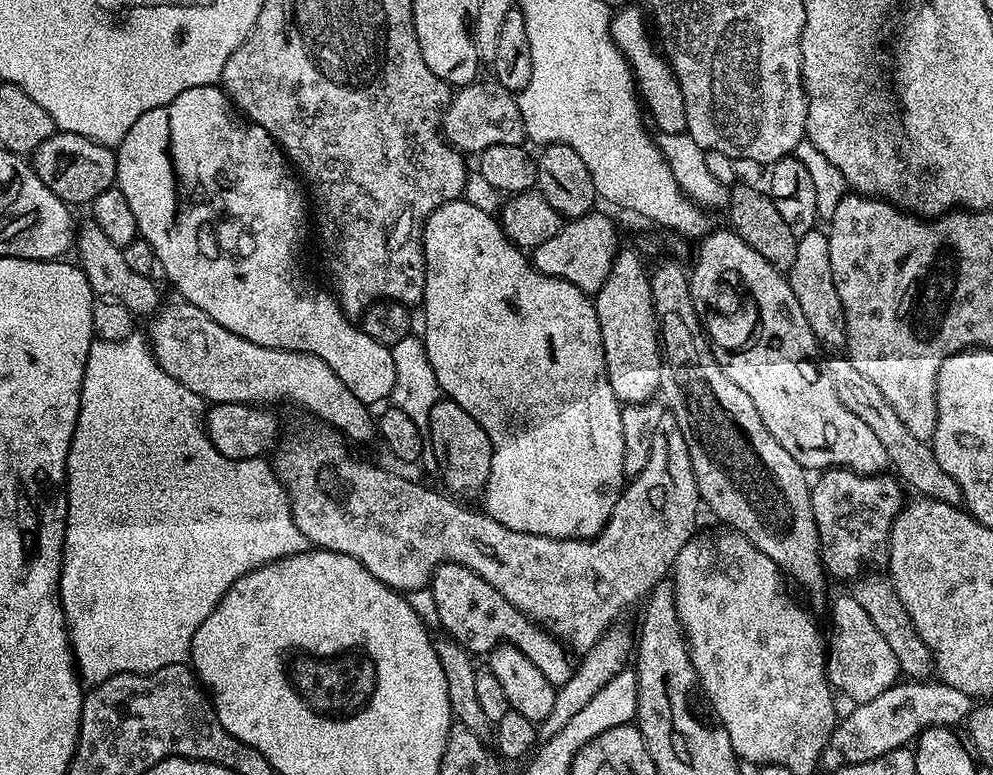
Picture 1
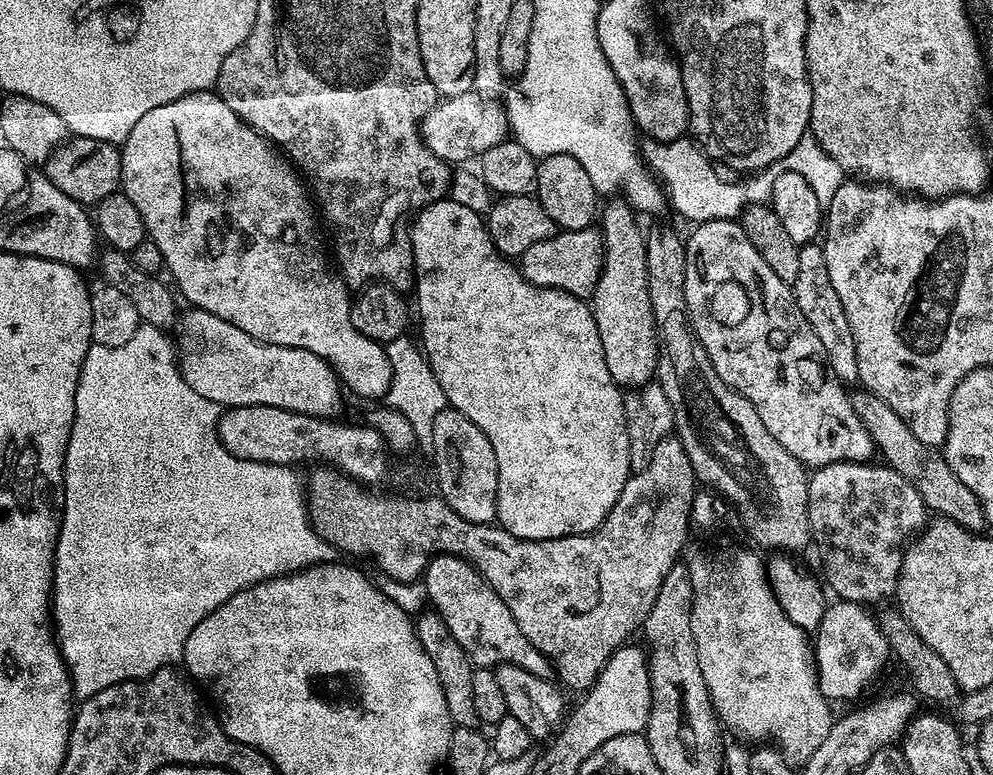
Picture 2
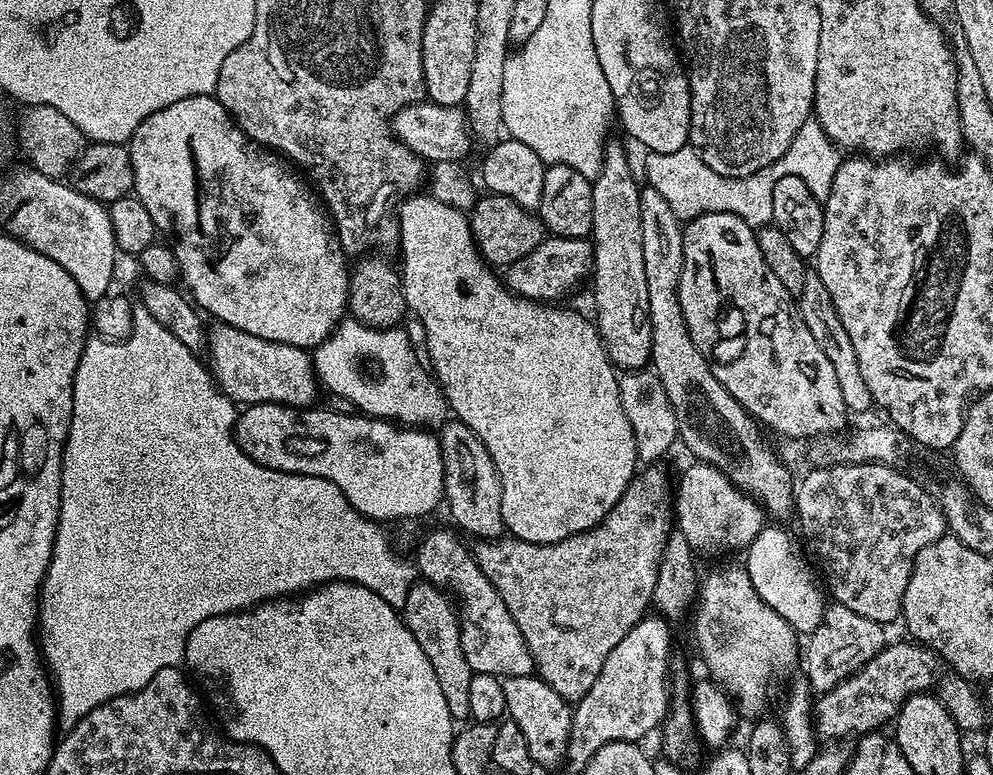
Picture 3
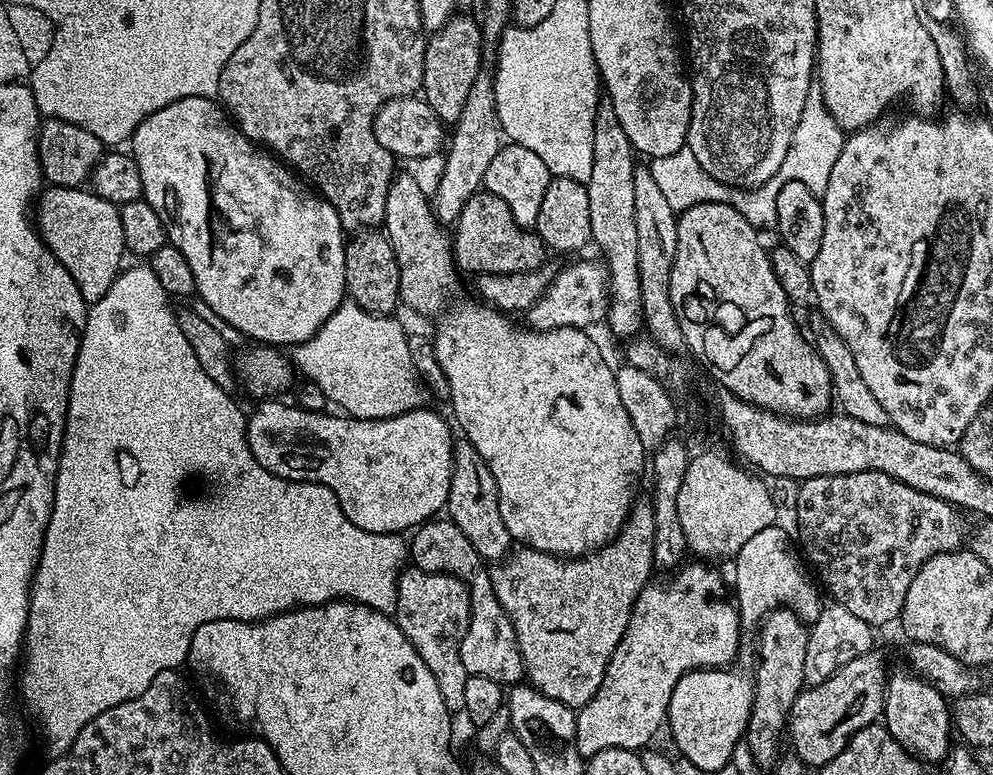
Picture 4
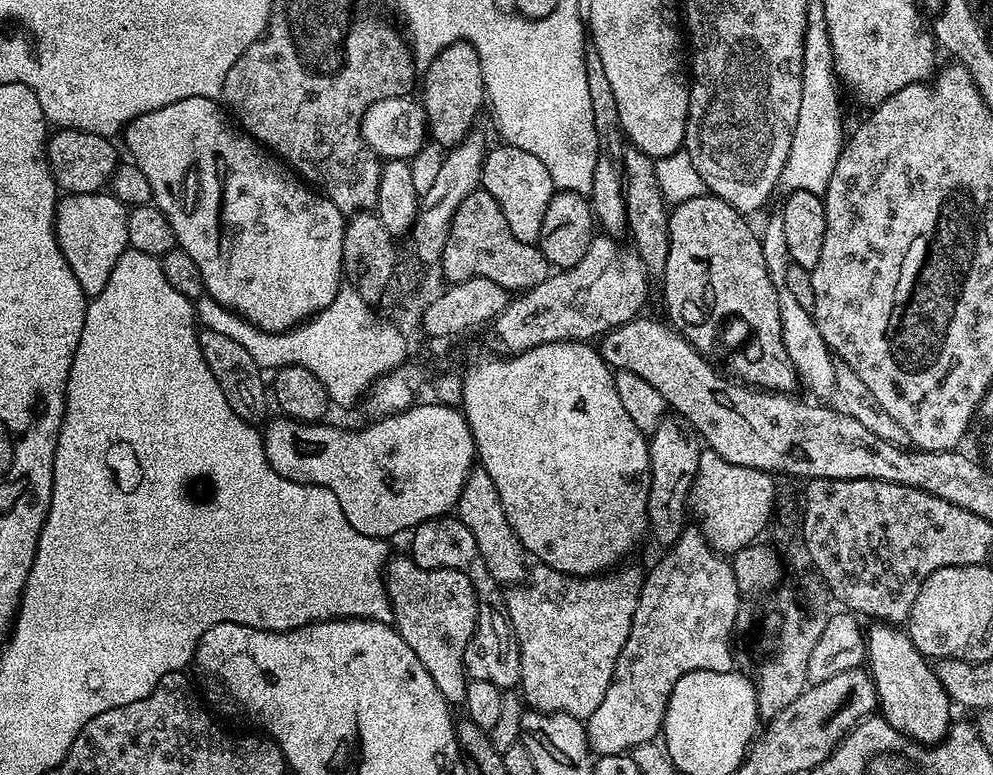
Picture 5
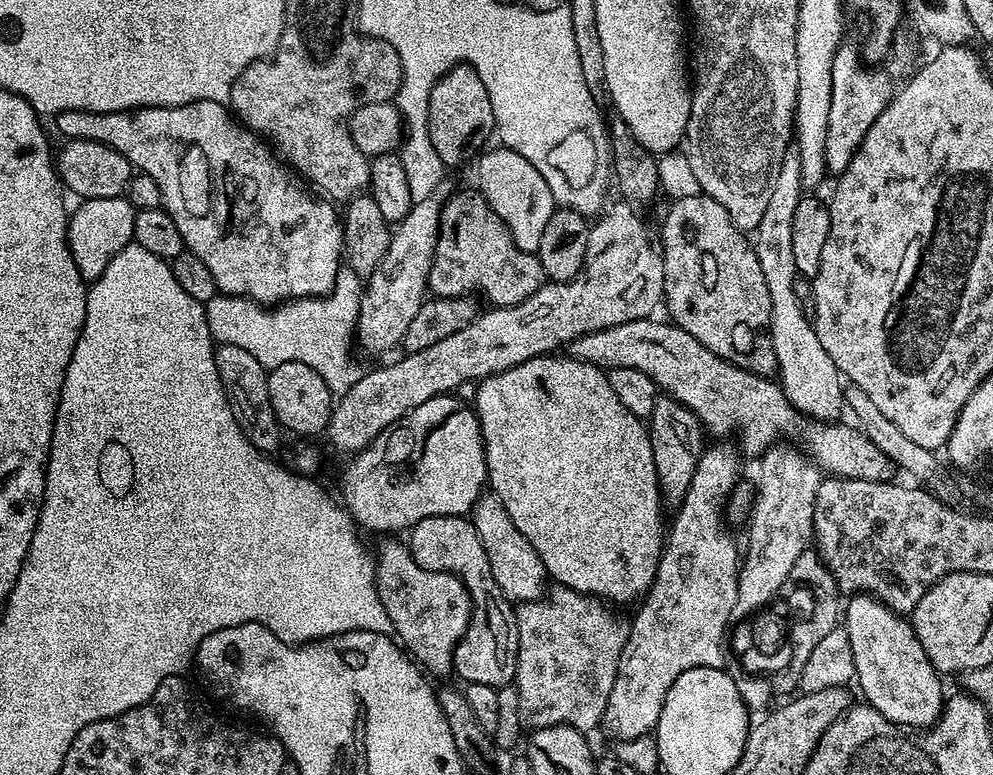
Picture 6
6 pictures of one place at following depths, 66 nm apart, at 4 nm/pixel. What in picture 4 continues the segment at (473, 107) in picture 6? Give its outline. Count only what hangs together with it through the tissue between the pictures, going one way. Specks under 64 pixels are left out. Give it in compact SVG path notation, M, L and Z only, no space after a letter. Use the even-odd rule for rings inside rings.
M459 16L453 17L452 20L445 23L443 27L433 31L431 35L427 37L424 46L424 82L422 85L422 98L430 106L430 110L434 110L434 114L445 125L455 125L456 120L459 119L462 114L462 108L466 106L466 98L470 95L470 86L474 86L474 78L476 78L482 70L482 64L480 64L480 40L482 41L481 25L477 23L477 21L475 24L474 21L468 18L459 18Z

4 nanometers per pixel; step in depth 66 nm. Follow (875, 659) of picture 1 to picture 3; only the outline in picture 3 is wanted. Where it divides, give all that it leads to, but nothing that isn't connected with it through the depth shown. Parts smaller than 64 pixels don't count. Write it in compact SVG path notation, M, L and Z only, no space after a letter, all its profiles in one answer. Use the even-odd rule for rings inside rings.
M832 602L827 605L822 617L822 624L807 637L802 648L802 664L808 675L807 687L819 694L834 690L838 682L842 682L850 674L862 668L874 654L884 649L886 643L885 625L870 622L870 618L862 618L862 614L854 614L854 610L846 610L846 606Z

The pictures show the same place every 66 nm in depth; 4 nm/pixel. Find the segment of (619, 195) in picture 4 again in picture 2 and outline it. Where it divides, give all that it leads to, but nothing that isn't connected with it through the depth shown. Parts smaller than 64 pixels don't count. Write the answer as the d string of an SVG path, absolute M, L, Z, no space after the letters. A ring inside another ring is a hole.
M612 198L608 205L603 205L602 211L598 216L598 227L602 238L604 239L604 261L602 262L602 270L598 278L598 286L591 294L590 307L592 309L592 317L598 326L598 338L602 338L602 354L606 354L606 370L610 370L610 378L614 378L614 382L620 385L621 389L638 388L641 384L649 383L656 376L656 365L658 363L658 329L656 319L654 318L654 306L650 306L650 286L648 285L648 275L646 274L646 232L636 219L637 213L631 204L624 198Z

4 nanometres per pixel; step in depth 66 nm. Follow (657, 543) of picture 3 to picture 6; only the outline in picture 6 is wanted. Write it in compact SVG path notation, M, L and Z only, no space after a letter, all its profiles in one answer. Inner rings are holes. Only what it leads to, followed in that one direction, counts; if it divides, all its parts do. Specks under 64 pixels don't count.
M559 586L553 589L546 598L531 600L515 609L518 654L514 683L518 690L520 718L532 730L565 724L588 734L591 728L601 727L630 624L627 619L619 620L612 616L613 609L599 596L583 596L580 592Z

